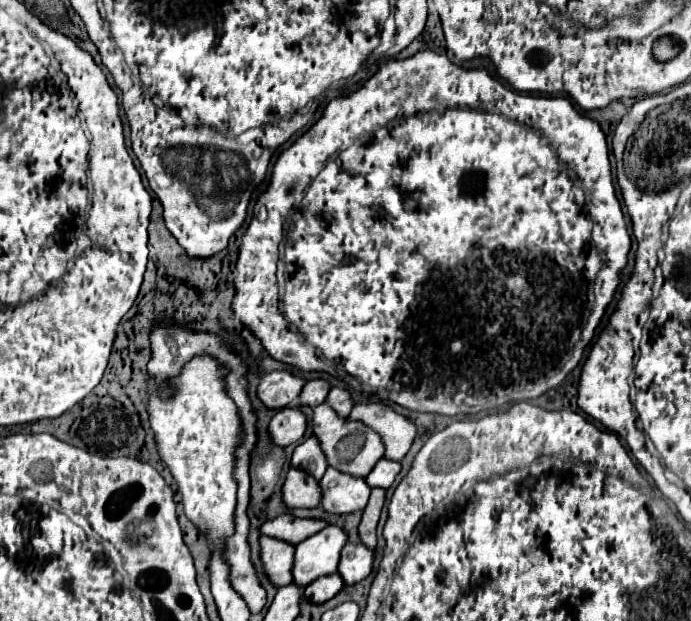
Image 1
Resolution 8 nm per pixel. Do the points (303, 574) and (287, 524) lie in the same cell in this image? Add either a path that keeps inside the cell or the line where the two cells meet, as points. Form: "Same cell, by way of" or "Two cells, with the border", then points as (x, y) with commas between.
Two cells, with the border (296, 544), (319, 533), (329, 524)

